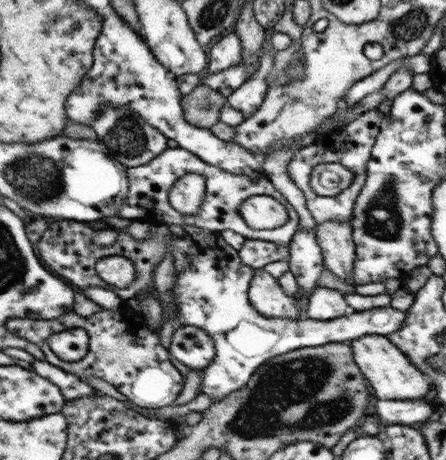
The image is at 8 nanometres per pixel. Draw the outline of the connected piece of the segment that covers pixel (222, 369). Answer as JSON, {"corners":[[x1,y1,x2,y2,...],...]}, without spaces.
{"corners":[[220,232,176,235,170,250,178,272,178,279,172,289,179,300,177,318,182,325,204,330,214,341,215,358,203,371,200,390,213,399,213,404,240,391,253,378,258,368,265,366,274,356,298,351,300,348,352,342,356,338,370,335,388,337,388,334,400,331,405,323,407,312,391,306,362,312,350,311,346,316,334,320,267,317,250,304,249,286,254,269,240,261,238,250,232,248]]}

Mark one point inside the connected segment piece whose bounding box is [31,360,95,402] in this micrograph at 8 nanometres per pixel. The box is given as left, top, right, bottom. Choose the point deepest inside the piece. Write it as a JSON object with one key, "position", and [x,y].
{"position":[72,388]}

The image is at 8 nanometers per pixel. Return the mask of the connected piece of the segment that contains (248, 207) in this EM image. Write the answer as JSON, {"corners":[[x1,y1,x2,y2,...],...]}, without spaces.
{"corners":[[268,195,249,196,239,210,246,224,256,230,270,230,284,226,289,214,284,205]]}

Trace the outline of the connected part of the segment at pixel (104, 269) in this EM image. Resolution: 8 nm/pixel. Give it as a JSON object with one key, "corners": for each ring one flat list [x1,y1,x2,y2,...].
{"corners":[[110,256,98,260,97,275,108,284,119,289,126,288,137,278,137,269,133,261,124,256]]}

